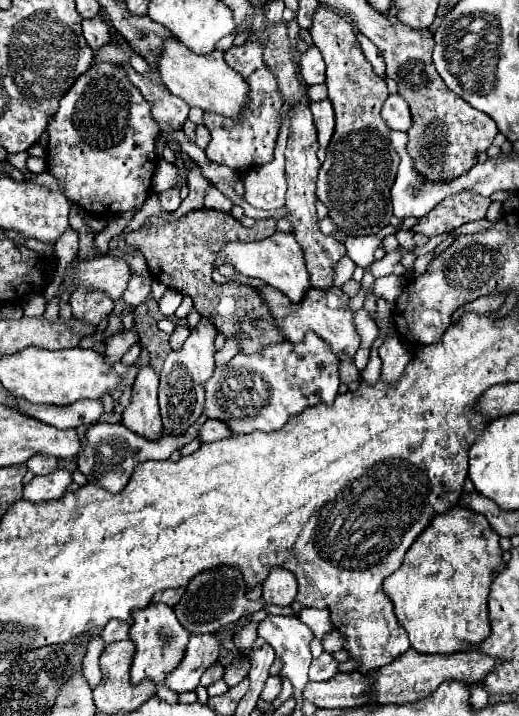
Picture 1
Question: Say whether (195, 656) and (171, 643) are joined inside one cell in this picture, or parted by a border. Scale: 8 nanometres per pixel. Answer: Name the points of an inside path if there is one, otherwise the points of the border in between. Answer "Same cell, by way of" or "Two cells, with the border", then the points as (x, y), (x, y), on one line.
Two cells, with the border (178, 695), (170, 688), (167, 688), (164, 681), (167, 674), (175, 671), (175, 668), (178, 668), (182, 662), (190, 635)

